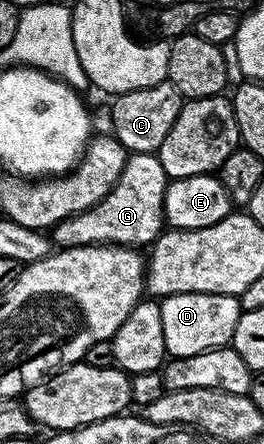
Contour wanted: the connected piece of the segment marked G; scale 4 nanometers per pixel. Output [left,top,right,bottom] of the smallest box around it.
[52,152,168,249]

